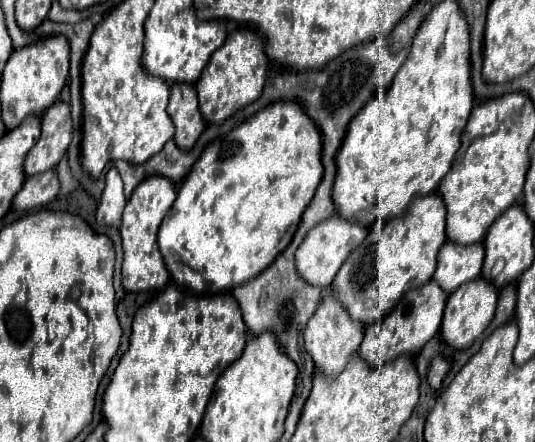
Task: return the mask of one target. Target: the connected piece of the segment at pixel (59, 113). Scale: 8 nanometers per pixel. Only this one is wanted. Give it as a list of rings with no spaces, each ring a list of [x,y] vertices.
[[[56,101],[42,115],[42,135],[26,157],[24,163],[26,175],[28,177],[38,175],[56,167],[58,161],[66,155],[70,141],[72,141],[70,105],[64,101]]]

